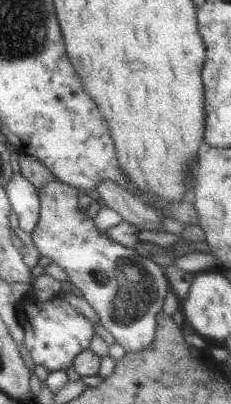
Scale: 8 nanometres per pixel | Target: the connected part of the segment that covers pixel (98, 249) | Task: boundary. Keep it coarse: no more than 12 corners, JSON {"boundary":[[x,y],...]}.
{"boundary":[[78,189],[37,190],[30,233],[125,353],[152,342],[163,269],[99,233]]}

